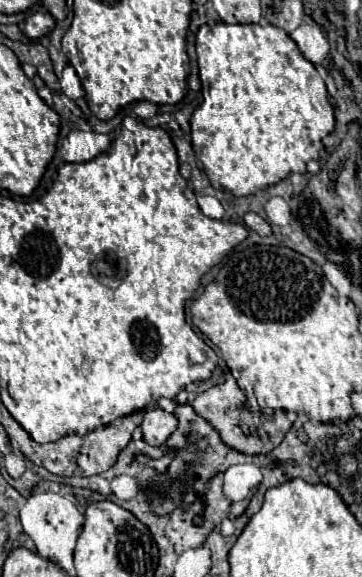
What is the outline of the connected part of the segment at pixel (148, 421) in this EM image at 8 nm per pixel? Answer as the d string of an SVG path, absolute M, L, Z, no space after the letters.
M151 409L143 415L143 421L141 421L139 429L143 433L145 443L159 447L177 429L177 417L173 413L163 411L163 409Z

